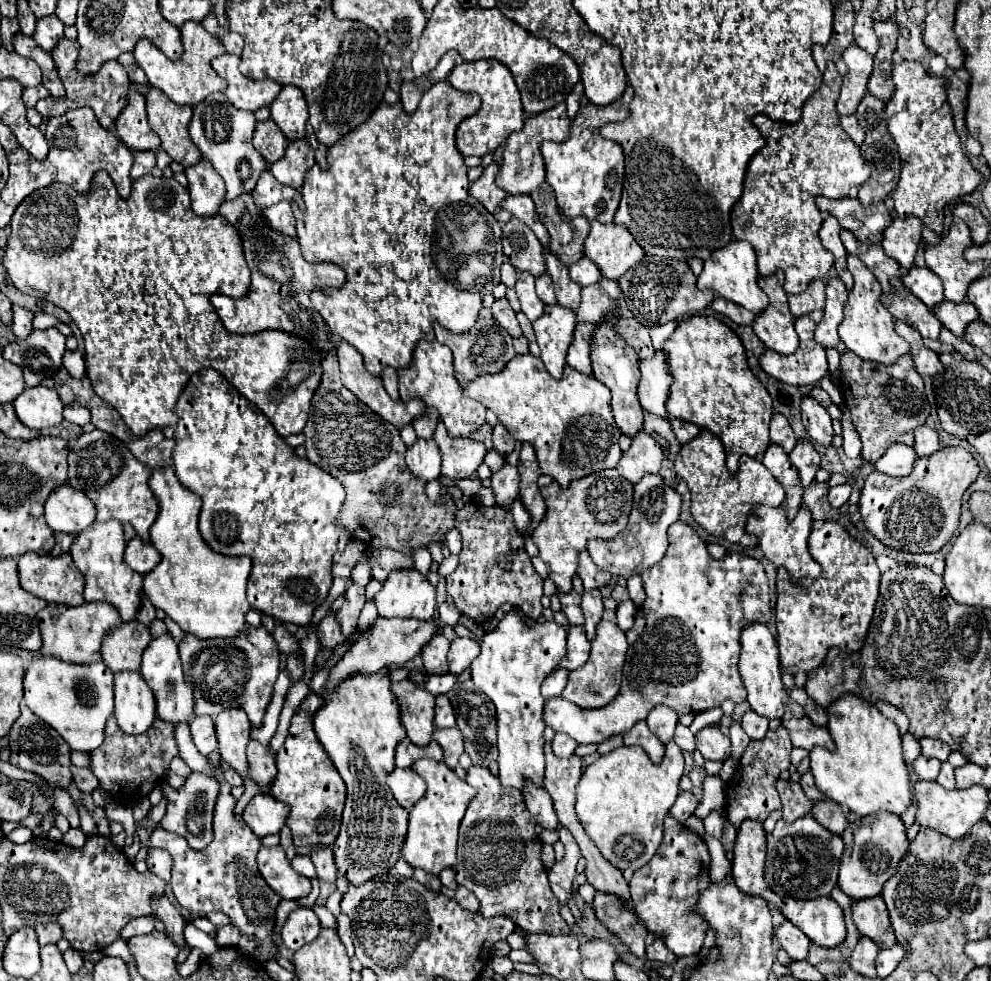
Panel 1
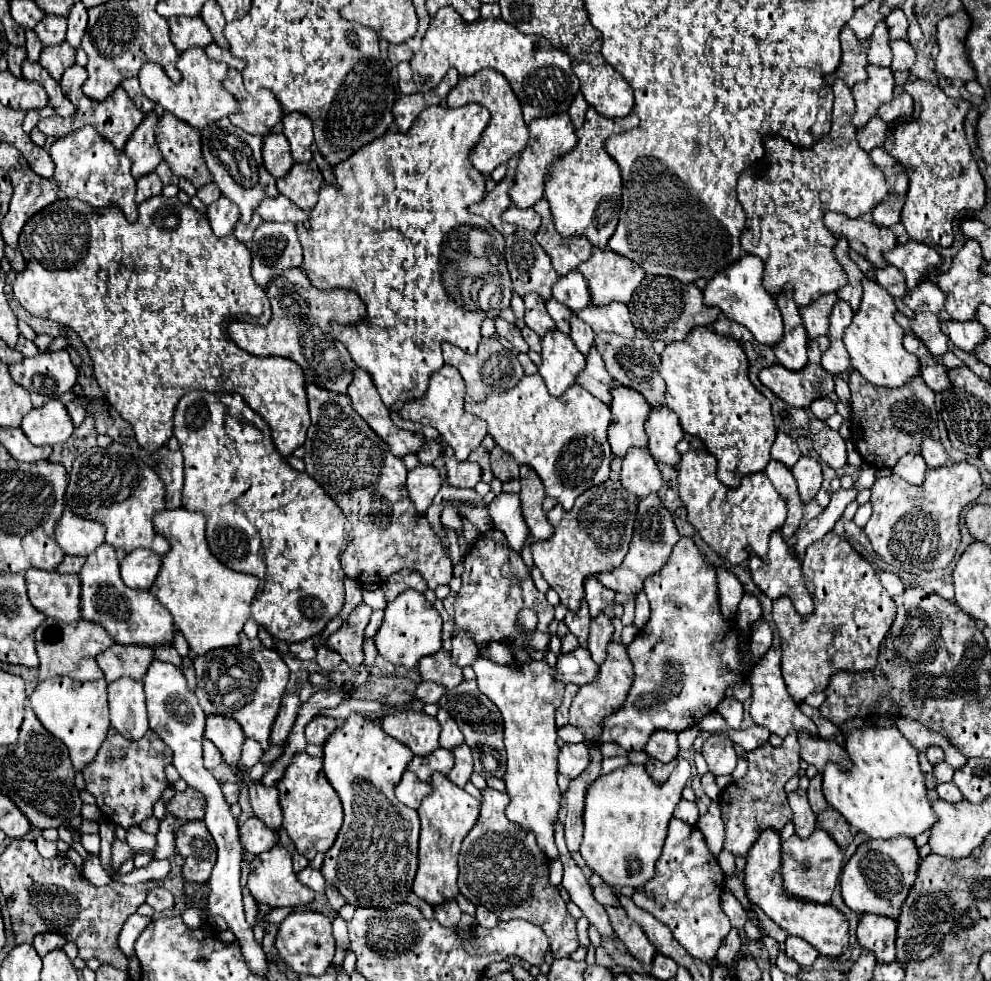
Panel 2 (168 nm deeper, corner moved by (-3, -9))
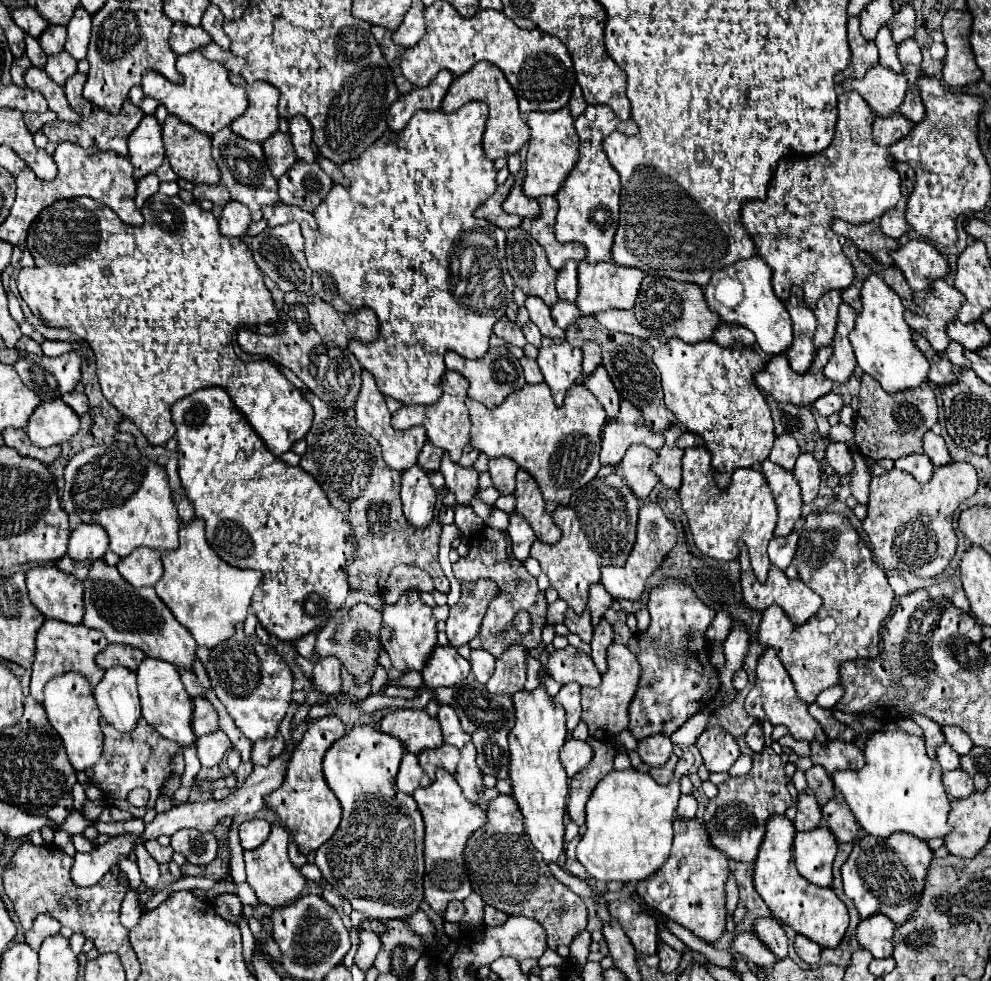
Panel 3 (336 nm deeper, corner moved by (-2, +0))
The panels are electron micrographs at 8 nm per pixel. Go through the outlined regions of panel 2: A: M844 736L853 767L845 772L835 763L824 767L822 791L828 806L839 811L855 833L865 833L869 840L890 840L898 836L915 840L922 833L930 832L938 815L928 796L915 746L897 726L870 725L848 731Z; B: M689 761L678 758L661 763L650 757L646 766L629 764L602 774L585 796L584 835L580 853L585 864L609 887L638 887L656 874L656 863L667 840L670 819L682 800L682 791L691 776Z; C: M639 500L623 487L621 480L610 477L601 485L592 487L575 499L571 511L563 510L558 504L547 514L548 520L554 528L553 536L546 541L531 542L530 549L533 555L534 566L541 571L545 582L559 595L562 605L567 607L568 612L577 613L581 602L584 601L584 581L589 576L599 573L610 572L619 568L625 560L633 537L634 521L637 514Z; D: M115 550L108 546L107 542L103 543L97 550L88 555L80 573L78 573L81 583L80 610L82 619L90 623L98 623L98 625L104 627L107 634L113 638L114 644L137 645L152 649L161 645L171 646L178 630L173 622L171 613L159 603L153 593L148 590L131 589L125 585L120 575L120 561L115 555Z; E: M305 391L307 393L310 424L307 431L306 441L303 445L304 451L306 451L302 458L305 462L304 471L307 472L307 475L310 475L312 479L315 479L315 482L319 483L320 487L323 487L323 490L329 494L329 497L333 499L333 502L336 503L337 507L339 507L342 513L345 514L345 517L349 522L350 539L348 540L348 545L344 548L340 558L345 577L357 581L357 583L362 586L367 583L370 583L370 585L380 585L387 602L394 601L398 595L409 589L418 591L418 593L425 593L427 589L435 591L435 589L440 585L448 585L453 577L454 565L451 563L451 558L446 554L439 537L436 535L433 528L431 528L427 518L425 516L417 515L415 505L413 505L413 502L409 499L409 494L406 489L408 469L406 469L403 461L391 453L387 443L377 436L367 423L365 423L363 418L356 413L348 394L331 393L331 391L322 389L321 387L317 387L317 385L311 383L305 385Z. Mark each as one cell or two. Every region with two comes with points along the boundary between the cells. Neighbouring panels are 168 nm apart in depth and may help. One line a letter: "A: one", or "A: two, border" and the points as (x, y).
A: one
B: two, border (677, 760), (670, 775), (661, 784), (655, 783), (648, 776), (645, 769), (646, 766)
C: one
D: one
E: two, border (379, 584), (397, 570), (408, 568), (415, 570), (424, 579), (428, 588)

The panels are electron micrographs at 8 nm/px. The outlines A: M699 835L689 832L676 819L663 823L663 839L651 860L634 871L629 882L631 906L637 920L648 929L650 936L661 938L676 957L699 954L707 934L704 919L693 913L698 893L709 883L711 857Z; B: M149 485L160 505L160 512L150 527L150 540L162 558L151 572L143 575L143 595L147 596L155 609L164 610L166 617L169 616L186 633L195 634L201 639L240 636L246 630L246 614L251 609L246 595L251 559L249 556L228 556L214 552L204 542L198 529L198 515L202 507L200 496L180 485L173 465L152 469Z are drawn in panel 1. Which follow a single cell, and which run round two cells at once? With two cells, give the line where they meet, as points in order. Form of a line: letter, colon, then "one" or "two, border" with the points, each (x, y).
A: one
B: one

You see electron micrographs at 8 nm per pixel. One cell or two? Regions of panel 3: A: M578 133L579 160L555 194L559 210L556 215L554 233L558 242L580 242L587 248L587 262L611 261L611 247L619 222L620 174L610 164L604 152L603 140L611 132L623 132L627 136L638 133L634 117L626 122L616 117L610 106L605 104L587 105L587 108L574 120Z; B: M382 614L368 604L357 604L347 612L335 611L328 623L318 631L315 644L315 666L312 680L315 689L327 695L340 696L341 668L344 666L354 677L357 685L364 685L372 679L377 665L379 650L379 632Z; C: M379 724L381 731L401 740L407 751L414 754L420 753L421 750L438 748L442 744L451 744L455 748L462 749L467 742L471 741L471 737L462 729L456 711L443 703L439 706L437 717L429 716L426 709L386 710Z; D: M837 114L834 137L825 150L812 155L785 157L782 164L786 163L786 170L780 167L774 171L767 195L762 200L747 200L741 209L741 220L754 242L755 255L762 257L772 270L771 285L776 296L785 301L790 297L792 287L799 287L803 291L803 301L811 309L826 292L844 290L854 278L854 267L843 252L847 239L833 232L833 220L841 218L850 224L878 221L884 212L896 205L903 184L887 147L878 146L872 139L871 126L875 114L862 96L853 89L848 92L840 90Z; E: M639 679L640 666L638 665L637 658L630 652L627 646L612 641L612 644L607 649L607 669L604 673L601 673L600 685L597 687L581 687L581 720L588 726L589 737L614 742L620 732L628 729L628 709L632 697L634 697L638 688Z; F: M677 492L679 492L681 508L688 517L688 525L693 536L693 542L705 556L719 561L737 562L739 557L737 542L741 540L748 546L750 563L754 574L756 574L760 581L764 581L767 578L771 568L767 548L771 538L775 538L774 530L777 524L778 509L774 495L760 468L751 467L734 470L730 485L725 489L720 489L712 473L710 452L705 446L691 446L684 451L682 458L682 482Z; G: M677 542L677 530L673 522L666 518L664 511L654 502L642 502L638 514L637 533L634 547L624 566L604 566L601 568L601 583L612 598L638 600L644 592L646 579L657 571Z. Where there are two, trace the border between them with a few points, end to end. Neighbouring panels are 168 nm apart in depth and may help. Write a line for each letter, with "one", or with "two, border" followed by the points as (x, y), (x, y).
A: one
B: two, border (316, 657), (333, 655), (343, 665)
C: two, border (437, 716), (440, 730), (445, 743)
D: one
E: one
F: one
G: one

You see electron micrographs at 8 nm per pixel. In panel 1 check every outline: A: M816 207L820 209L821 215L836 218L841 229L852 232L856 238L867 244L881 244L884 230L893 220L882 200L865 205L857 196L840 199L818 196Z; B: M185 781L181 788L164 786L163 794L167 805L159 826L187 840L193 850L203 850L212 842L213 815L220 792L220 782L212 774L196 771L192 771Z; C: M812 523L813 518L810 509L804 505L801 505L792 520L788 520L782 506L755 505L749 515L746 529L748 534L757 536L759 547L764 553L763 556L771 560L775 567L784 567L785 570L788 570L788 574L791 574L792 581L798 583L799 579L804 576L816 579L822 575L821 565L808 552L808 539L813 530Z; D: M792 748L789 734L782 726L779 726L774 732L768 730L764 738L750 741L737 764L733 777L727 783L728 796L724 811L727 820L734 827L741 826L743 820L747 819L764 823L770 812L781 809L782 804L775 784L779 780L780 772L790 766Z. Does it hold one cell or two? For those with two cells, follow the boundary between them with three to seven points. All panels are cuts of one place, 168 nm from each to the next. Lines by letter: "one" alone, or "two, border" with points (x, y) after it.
A: one
B: one
C: one
D: one

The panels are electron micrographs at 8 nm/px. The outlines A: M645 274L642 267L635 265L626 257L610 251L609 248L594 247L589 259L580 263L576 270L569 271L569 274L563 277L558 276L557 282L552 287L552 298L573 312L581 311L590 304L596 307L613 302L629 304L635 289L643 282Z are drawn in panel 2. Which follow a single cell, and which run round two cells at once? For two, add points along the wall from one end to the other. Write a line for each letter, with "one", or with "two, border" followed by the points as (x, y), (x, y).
A: two, border (576, 269), (586, 282), (587, 290), (590, 294), (590, 303)

